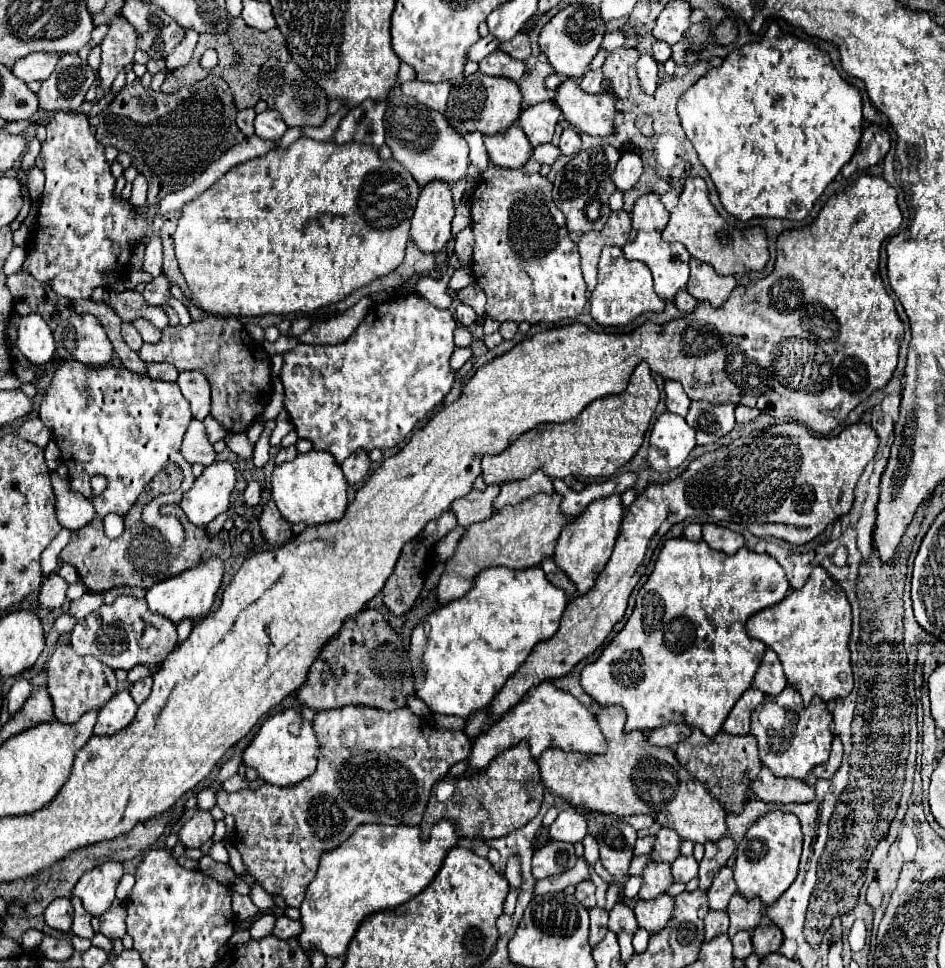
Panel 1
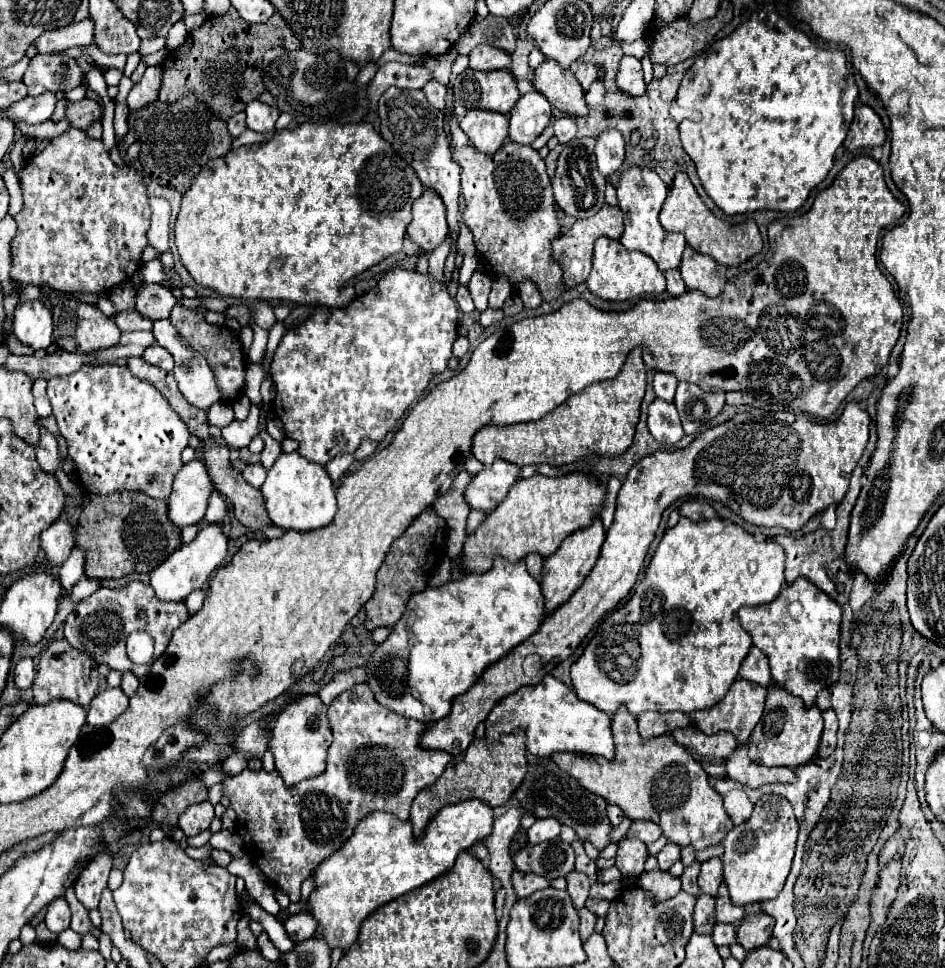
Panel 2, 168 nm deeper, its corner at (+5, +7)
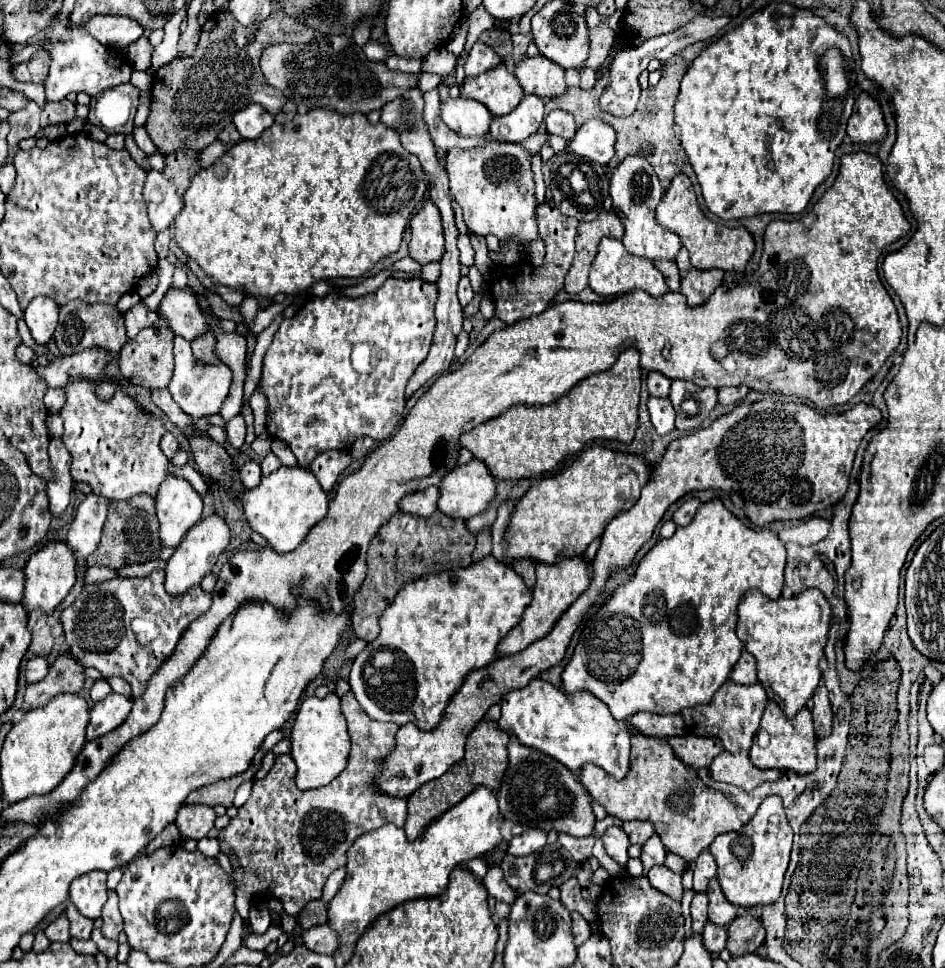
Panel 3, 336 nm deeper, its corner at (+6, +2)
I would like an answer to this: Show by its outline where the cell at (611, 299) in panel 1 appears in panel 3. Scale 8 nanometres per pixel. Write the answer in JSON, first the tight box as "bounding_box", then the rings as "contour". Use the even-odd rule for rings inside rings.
{"bounding_box":[589,238,669,296],"contour":[[[603,238],[601,240],[599,252],[591,264],[589,286],[599,296],[621,296],[621,294],[627,294],[631,290],[645,290],[651,296],[663,296],[669,290],[665,284],[665,278],[653,266],[651,260],[635,258],[635,256],[627,254],[621,240],[615,240],[615,238]]]}

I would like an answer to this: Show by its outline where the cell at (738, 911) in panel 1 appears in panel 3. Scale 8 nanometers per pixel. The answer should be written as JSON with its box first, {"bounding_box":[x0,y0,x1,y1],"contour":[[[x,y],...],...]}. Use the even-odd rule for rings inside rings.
{"bounding_box":[707,878,737,926],"contour":[[[717,878],[709,882],[707,896],[709,896],[709,922],[719,924],[719,926],[731,924],[731,920],[735,920],[737,916],[737,908],[731,902],[727,902]]]}

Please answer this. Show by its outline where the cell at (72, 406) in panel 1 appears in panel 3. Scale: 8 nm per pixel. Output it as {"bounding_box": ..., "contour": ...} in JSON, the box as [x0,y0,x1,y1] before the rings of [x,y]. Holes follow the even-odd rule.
{"bounding_box":[59,378,169,500],"contour":[[[79,378],[63,386],[65,390],[65,406],[61,408],[59,416],[63,418],[65,432],[63,432],[63,444],[69,450],[73,462],[71,462],[71,476],[75,482],[85,482],[91,486],[93,494],[109,498],[109,500],[127,500],[137,494],[149,494],[157,496],[159,484],[169,476],[169,460],[161,452],[161,438],[169,432],[163,420],[155,414],[149,412],[135,394],[127,390],[127,384],[123,384],[119,378],[109,378],[111,384],[115,386],[115,392],[109,400],[99,398],[97,390],[99,384],[97,380],[89,378]]]}

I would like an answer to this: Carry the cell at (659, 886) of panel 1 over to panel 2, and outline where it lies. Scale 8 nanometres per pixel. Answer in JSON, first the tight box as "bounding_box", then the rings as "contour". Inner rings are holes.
{"bounding_box":[616,837,646,877],"contour":[[[622,837],[618,841],[618,853],[616,853],[616,867],[624,877],[638,877],[644,873],[644,861],[646,861],[646,845],[640,843],[640,839],[634,837]]]}

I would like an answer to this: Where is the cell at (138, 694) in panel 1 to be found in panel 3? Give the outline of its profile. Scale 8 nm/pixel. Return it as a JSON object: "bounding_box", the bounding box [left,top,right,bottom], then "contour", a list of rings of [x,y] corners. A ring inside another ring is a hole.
{"bounding_box":[107,678,131,698],"contour":[[[107,678],[107,682],[111,684],[113,692],[117,692],[117,694],[121,694],[121,696],[131,698],[131,686],[129,686],[123,678]]]}

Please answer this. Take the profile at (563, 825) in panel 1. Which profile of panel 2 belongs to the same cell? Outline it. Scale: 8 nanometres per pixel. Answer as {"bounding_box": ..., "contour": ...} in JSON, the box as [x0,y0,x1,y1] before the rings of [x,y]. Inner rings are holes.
{"bounding_box":[528,819,560,843],"contour":[[[538,819],[530,829],[528,829],[528,843],[544,843],[548,839],[554,839],[560,835],[560,823],[556,819]]]}

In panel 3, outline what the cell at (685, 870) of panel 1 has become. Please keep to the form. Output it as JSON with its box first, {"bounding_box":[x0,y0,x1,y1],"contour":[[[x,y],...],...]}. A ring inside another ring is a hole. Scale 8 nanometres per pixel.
{"bounding_box":[641,834,667,870],"contour":[[[657,834],[643,844],[641,862],[643,862],[645,870],[649,870],[649,868],[653,868],[653,866],[663,866],[663,864],[665,864],[665,856],[667,856],[667,850],[663,848],[663,842],[659,840]]]}

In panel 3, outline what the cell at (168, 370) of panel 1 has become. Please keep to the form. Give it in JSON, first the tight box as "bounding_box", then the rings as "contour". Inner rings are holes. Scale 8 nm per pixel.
{"bounding_box":[121,320,173,388],"contour":[[[157,320],[153,326],[139,332],[137,338],[127,340],[121,350],[121,374],[131,384],[139,384],[145,388],[165,388],[173,374],[173,332],[167,328],[165,320]]]}

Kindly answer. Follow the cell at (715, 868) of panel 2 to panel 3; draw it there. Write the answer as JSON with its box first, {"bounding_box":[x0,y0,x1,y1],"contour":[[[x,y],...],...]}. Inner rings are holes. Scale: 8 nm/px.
{"bounding_box":[693,850,717,892],"contour":[[[703,850],[695,862],[695,870],[693,870],[695,878],[693,878],[693,888],[695,892],[705,892],[707,884],[711,882],[711,878],[715,878],[717,874],[717,864],[715,858],[711,856],[709,850]]]}

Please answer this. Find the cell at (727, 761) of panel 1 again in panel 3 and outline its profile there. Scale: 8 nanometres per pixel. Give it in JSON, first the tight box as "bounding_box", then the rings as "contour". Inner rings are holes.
{"bounding_box":[667,734,723,770],"contour":[[[685,734],[685,736],[671,736],[667,742],[671,744],[677,758],[695,770],[709,768],[711,760],[723,752],[723,744],[721,740],[717,740],[717,736],[701,738],[695,734]]]}

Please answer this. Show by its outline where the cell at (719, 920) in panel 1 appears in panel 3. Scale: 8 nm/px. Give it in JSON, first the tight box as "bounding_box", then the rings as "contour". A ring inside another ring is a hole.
{"bounding_box":[691,894,707,934],"contour":[[[695,894],[693,902],[691,902],[691,918],[693,918],[693,932],[701,934],[705,924],[707,924],[707,894]]]}

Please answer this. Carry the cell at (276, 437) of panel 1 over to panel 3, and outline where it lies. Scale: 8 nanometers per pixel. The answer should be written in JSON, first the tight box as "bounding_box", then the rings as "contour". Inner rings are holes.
{"bounding_box":[227,414,245,448],"contour":[[[241,414],[231,418],[227,422],[227,438],[233,444],[233,448],[241,448],[245,442],[245,420]]]}

